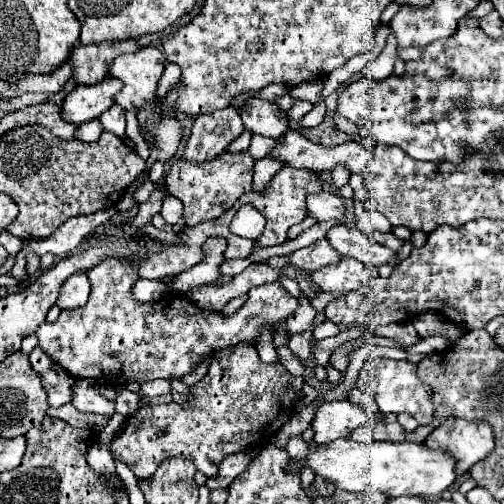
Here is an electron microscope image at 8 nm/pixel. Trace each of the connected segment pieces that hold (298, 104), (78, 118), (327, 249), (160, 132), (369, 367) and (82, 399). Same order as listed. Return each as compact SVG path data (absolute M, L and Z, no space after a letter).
M295 99L293 105L291 105L291 109L287 111L287 115L289 115L289 119L301 121L301 119L311 111L311 109L313 109L313 105L311 105L309 101L299 101L299 99Z
M105 77L97 85L77 85L63 103L61 117L67 123L81 125L85 121L97 119L115 103L115 93L119 93L121 81L115 77Z
M319 239L311 247L297 249L287 257L289 257L291 265L297 265L299 269L303 269L307 273L313 273L313 271L317 271L325 265L337 263L341 259L339 253L335 253L335 249L331 249L331 243L327 239Z
M167 117L157 125L149 125L149 131L157 139L157 149L151 149L147 167L151 167L155 161L167 163L177 153L177 147L181 143L181 123L173 117Z
M369 357L363 365L363 369L359 371L359 379L357 379L357 387L359 391L371 395L381 413L411 413L413 417L417 417L423 425L431 423L433 417L433 403L431 403L431 389L427 389L427 385L423 385L417 375L415 375L415 365L409 361L395 361L395 359L383 359L383 357Z
M73 379L71 403L81 413L99 413L99 415L115 413L115 401L105 399L99 393L99 383L91 379Z

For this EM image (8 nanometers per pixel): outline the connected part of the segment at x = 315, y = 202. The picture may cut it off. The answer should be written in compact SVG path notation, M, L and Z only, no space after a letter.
M329 191L309 195L307 197L307 211L311 217L317 219L317 223L323 223L323 221L333 221L337 225L347 223L343 197L329 193Z

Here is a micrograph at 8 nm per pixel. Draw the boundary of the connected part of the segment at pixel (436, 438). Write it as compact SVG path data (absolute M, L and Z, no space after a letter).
M447 417L441 421L441 425L437 429L431 431L431 435L427 437L425 443L429 447L443 447L443 449L451 451L451 455L455 457L455 463L457 463L457 473L463 475L463 473L467 473L467 469L471 465L475 465L477 461L485 459L491 453L493 439L495 439L495 433L493 433L491 425L483 425L483 421L465 421L459 417Z

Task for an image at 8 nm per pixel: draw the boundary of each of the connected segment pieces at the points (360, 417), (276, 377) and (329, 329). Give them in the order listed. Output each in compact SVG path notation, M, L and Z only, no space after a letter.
M339 399L323 403L311 423L317 443L331 443L341 437L349 437L351 429L357 429L369 421L369 415L361 405L351 403L349 399Z
M233 345L231 349L219 349L219 353L211 355L207 375L199 383L189 387L191 395L187 395L187 407L183 407L177 401L171 401L167 405L139 407L129 417L119 437L113 439L111 453L119 455L139 479L151 477L153 471L161 465L161 461L175 455L183 455L191 459L201 473L205 473L207 477L215 477L221 461L227 455L267 445L275 437L275 433L295 413L297 401L305 383L307 383L305 377L291 375L281 363L263 363L255 345Z
M326 319L323 323L321 323L319 326L317 326L314 329L313 337L316 341L320 341L327 337L335 336L339 332L340 332L339 327L332 321L329 321L328 319Z

